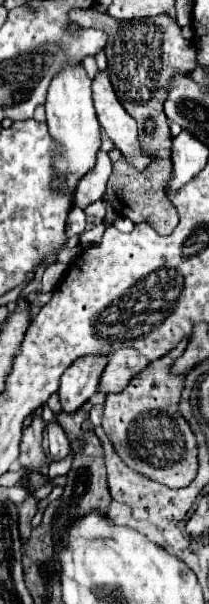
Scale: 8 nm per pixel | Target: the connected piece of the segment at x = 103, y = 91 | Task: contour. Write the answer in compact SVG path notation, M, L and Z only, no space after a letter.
M98 72L92 84L92 92L94 92L94 106L100 126L104 128L108 138L136 170L148 168L148 164L154 162L154 154L142 150L138 142L136 120L124 112L106 72Z

